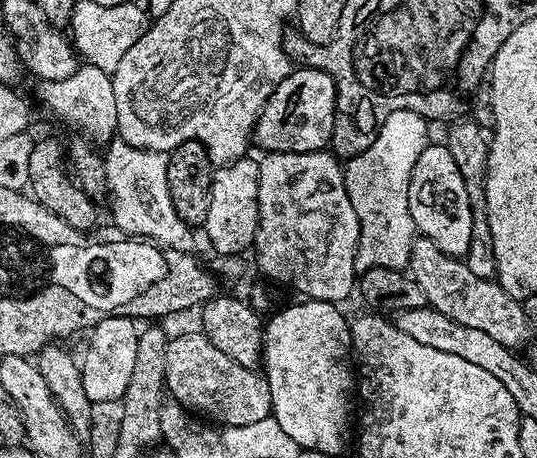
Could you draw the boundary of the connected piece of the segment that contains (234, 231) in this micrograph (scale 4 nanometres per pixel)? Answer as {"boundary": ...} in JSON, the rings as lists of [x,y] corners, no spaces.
{"boundary":[[[246,156],[228,162],[226,166],[217,166],[213,171],[211,184],[211,208],[207,211],[207,220],[203,233],[222,256],[244,255],[252,247],[257,235],[259,220],[259,172],[258,163]]]}

